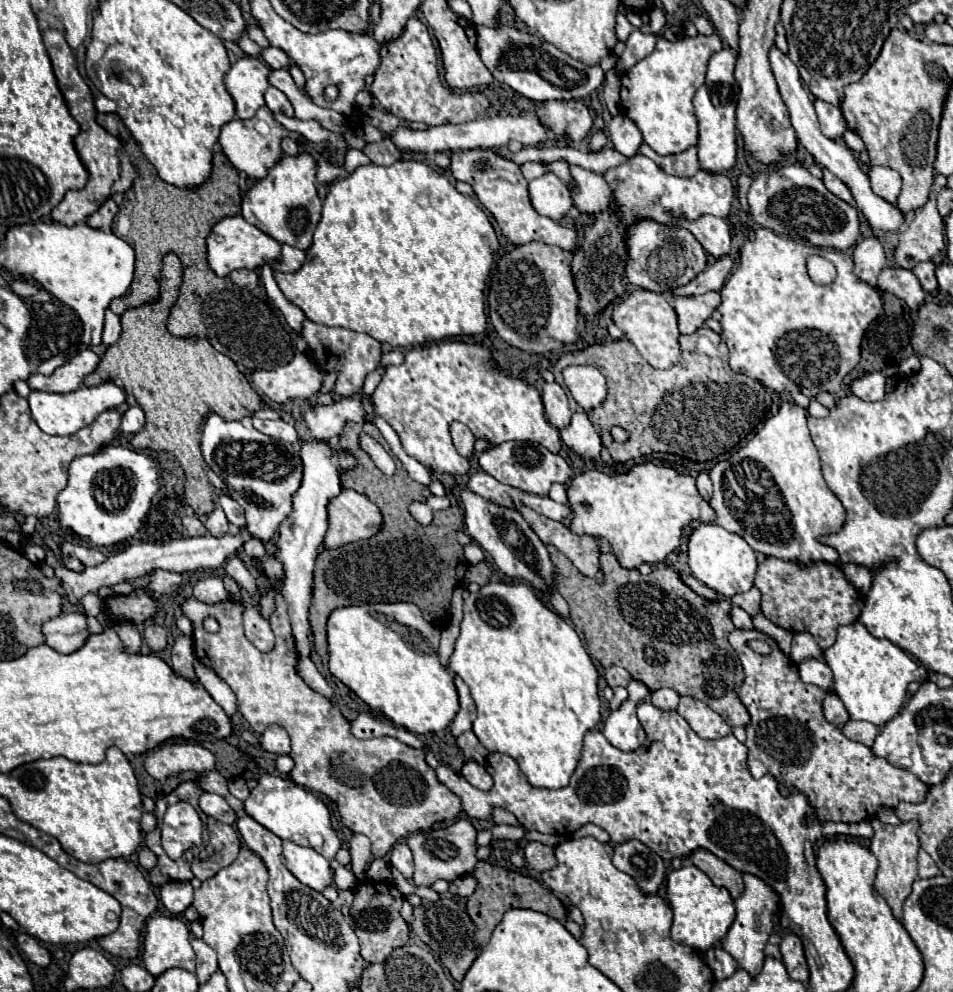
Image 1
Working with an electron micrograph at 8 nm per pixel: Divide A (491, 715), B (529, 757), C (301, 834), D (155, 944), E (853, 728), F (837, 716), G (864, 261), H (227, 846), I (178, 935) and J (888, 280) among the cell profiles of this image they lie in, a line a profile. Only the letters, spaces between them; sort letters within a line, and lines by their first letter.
A B
C
D I
E
F
G
H
J

